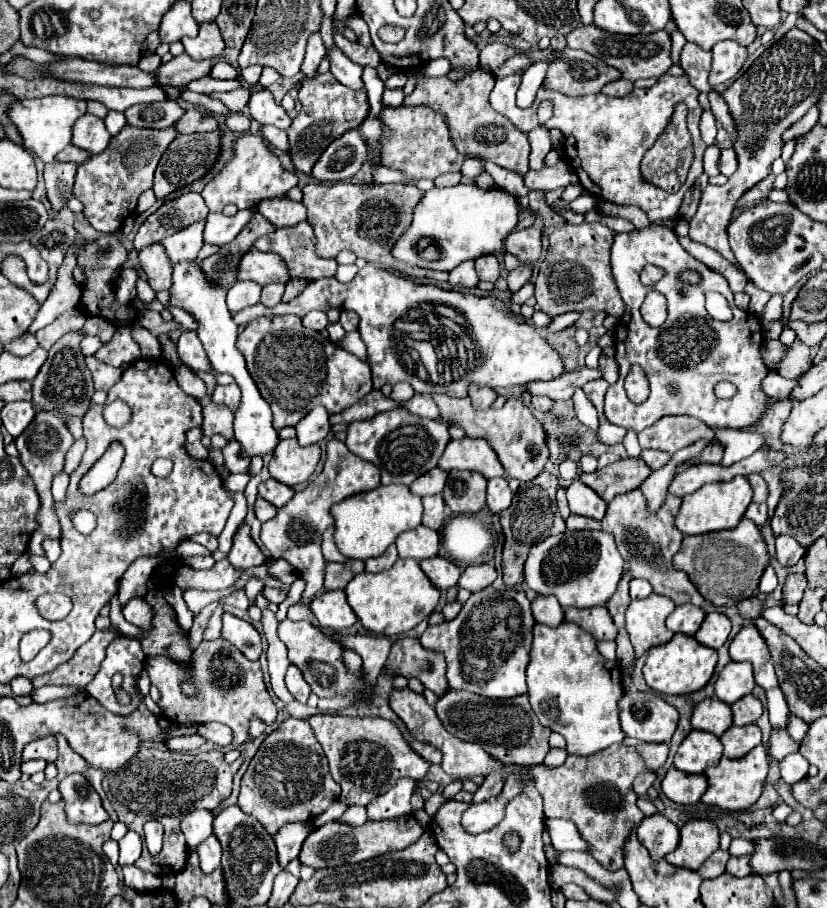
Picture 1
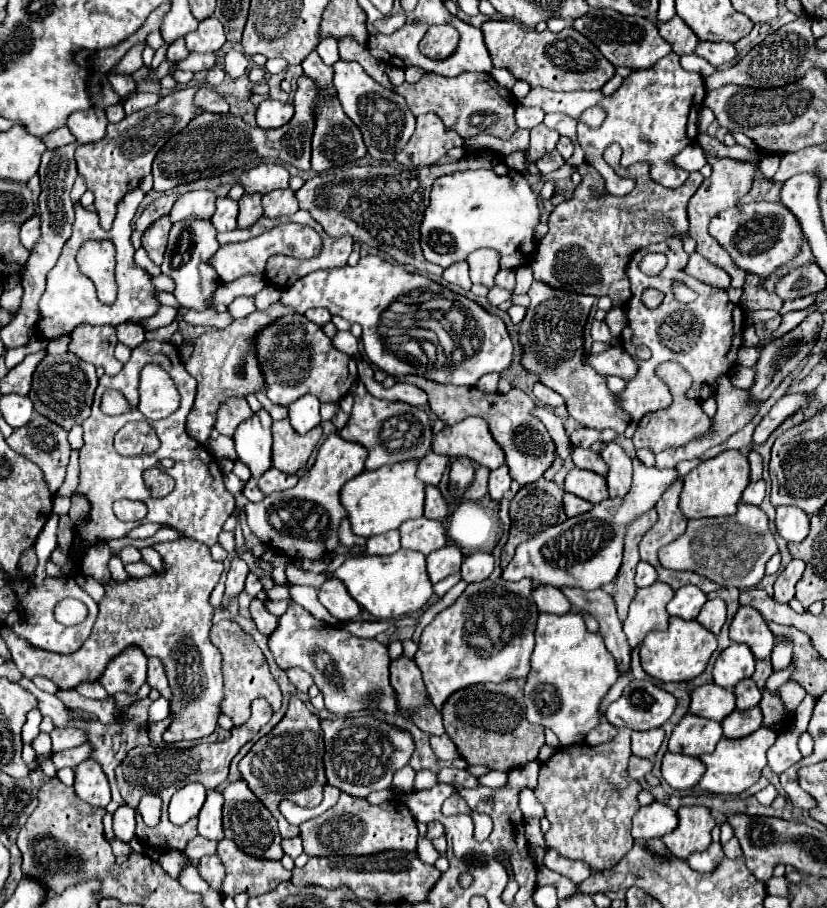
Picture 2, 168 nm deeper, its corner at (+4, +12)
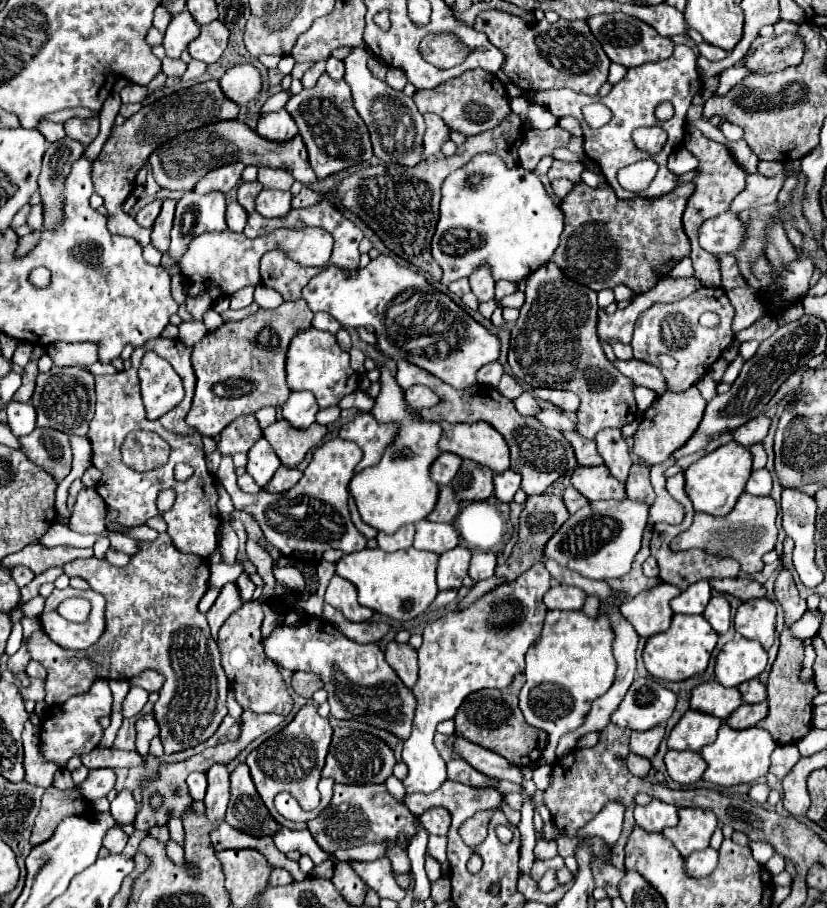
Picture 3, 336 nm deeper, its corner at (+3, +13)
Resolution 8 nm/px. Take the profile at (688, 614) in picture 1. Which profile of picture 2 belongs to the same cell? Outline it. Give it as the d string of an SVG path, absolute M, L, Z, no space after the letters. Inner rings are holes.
M685 585L667 603L667 611L669 611L669 615L677 615L677 617L683 617L683 619L697 619L705 601L707 601L707 595L699 587Z

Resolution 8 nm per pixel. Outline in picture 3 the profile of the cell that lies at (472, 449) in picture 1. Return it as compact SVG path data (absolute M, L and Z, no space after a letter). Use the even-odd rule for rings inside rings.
M438 422L442 426L440 450L452 452L460 458L470 458L494 472L504 472L510 468L510 452L504 438L488 424L450 424Z

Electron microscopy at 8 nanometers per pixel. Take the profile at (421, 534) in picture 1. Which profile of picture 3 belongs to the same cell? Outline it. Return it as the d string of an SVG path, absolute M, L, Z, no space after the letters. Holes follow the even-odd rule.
M420 520L414 524L414 528L416 528L414 548L418 548L418 550L428 550L428 546L442 546L442 548L432 548L434 554L442 554L458 544L458 532L454 530L452 524Z

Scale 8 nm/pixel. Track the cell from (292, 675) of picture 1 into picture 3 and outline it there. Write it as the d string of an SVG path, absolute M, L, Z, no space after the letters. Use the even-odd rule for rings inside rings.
M294 672L292 674L292 688L296 694L304 698L312 698L312 694L322 688L322 680L316 674L306 674L306 672Z

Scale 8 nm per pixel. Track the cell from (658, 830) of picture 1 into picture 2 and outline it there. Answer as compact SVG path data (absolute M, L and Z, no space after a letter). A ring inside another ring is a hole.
M659 801L641 807L633 817L633 837L635 841L661 839L677 827L677 813Z

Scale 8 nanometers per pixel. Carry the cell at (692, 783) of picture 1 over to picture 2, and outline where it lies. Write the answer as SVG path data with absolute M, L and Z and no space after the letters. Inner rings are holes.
M665 753L663 757L663 777L673 789L691 789L703 777L705 765L697 757Z

